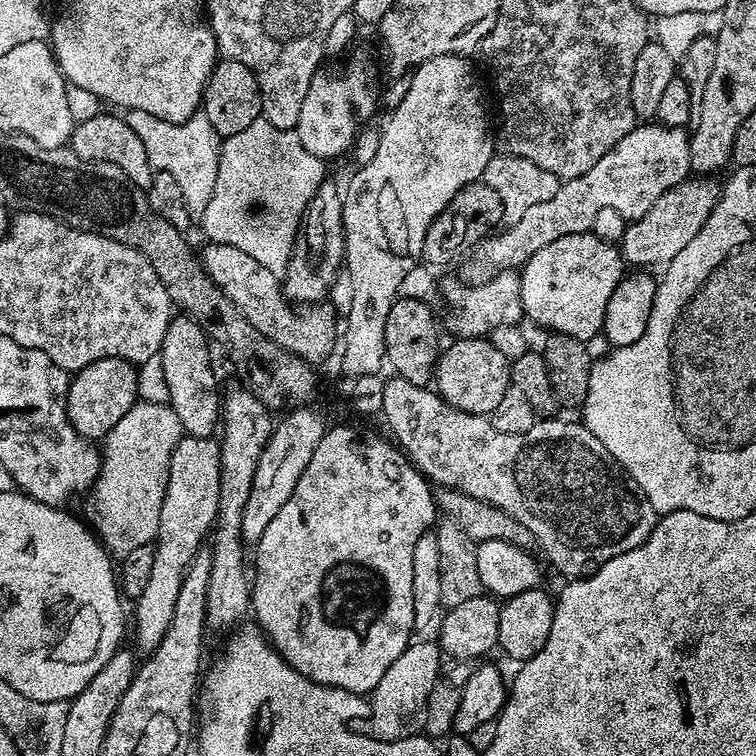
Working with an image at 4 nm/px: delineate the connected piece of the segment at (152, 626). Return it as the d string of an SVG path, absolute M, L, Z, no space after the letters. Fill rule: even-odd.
M184 434L170 462L169 486L162 504L159 535L154 541L154 570L150 570L150 582L146 582L146 590L142 590L142 594L134 600L136 644L144 654L151 654L160 645L162 638L166 638L186 570L205 547L219 512L220 445L207 436Z

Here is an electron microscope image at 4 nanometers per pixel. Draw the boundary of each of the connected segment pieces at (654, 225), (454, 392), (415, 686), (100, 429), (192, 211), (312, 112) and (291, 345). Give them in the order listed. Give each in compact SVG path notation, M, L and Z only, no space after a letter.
M704 174L683 180L678 186L662 194L662 198L658 198L658 202L650 206L641 220L631 221L625 227L624 237L618 241L625 265L652 266L648 264L654 263L656 256L677 256L678 250L684 249L686 242L690 242L694 234L703 232L706 218L712 217L714 206L720 203L721 185L712 180L714 179Z
M456 338L449 348L445 347L439 354L435 365L434 388L448 404L458 410L469 412L475 416L488 416L502 402L502 394L510 387L510 360L493 346L488 338Z
M435 639L418 640L409 643L408 648L390 662L390 670L382 674L382 682L378 682L370 694L370 732L382 740L400 740L403 736L413 735L414 728L408 719L412 712L419 713L427 704L430 690L440 676L442 649L439 643Z
M102 358L75 373L68 383L68 421L80 436L103 438L134 407L140 392L137 365L122 358Z
M131 110L126 119L134 134L142 138L142 146L146 146L146 158L150 158L152 169L174 174L174 180L182 186L189 217L203 217L206 206L210 206L210 194L214 194L214 182L218 182L222 143L222 138L216 133L214 126L210 126L210 118L197 114L182 122L170 122L146 110Z
M352 60L337 72L316 72L310 82L310 90L306 90L302 114L298 114L294 129L296 137L300 139L302 146L317 158L331 162L335 156L351 150L360 127L375 114L379 100L380 88L376 85L376 68L368 60Z
M208 242L205 245L204 252L202 251L205 270L214 278L217 286L228 295L230 302L234 302L234 306L240 308L240 313L250 322L250 326L254 326L264 335L265 340L272 340L278 346L285 348L287 352L301 356L313 366L319 365L319 360L326 359L335 348L337 351L336 312L331 308L331 303L321 302L307 306L294 306L293 301L284 295L284 285L281 277L273 269L254 262L254 258L250 254L246 254L246 250L238 250L238 246L215 242Z

